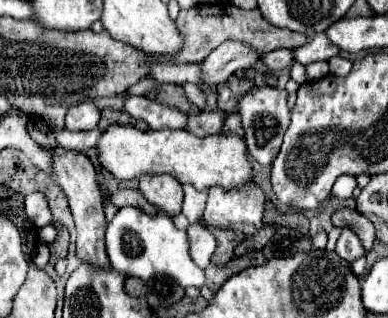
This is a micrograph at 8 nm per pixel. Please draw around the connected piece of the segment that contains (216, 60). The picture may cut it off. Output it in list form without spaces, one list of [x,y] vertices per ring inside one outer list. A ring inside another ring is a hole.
[[[225,41],[201,63],[203,83],[199,85],[199,89],[205,89],[205,85],[217,87],[219,83],[225,83],[235,71],[251,67],[257,59],[259,57],[255,57],[255,51],[247,49],[247,45],[239,41]]]

